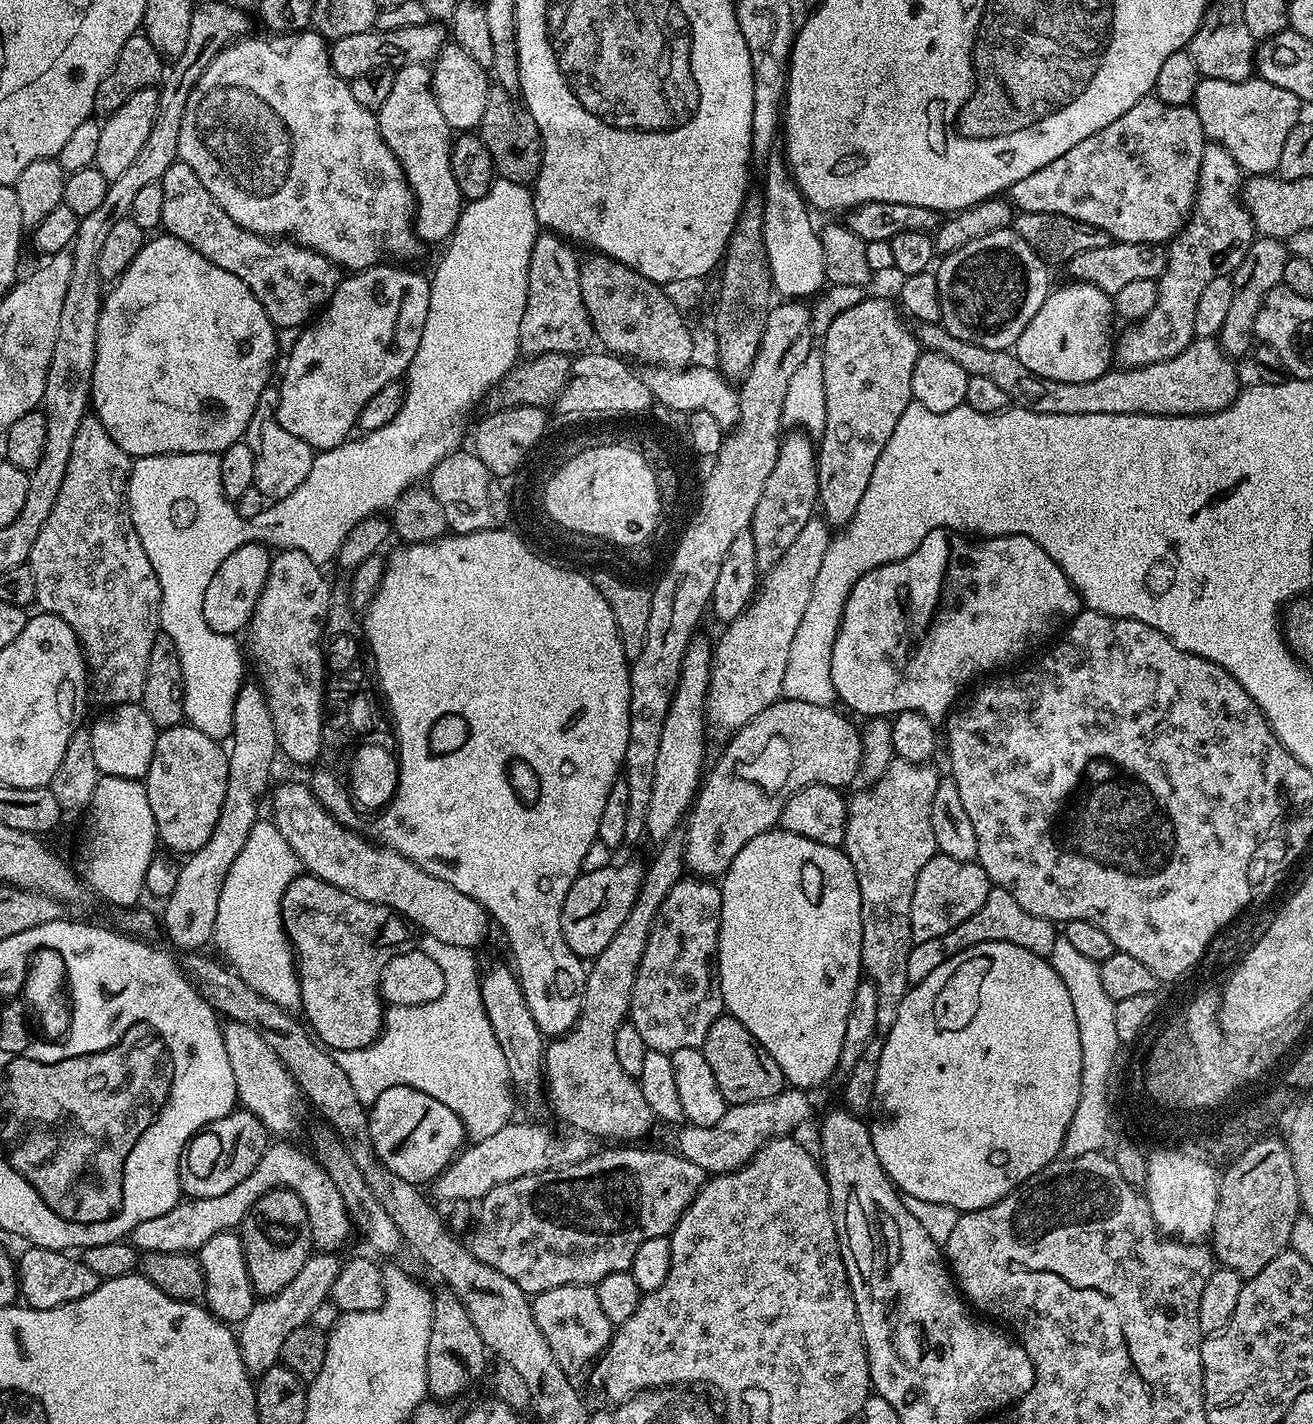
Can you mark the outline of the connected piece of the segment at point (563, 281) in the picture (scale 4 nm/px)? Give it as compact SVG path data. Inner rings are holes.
M544 230L530 250L526 310L520 327L520 351L525 357L580 354L593 343L592 323L586 314L586 302L582 302L582 286L578 286L580 260L571 247L575 248L565 237Z

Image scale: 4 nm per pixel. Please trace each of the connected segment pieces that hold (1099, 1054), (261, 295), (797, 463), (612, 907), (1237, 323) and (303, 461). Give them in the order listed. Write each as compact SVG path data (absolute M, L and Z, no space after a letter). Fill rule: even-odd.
M1066 988L1070 993L1070 1003L1074 1005L1074 1018L1078 1018L1078 1042L1082 1042L1082 1082L1078 1094L1078 1110L1074 1110L1074 1118L1070 1118L1070 1126L1066 1126L1063 1155L1067 1159L1082 1158L1082 1154L1099 1152L1109 1143L1105 1137L1105 1129L1110 1124L1108 1118L1108 1085L1106 1065L1112 1060L1112 1048L1121 1046L1118 1029L1114 1027L1114 1006L1116 1001L1106 994L1105 988Z
M179 162L169 163L166 174L158 181L159 188L160 196L164 199L160 204L160 220L164 223L163 231L167 235L186 242L186 246L198 250L198 254L214 262L214 266L222 266L222 270L230 270L230 274L242 278L242 282L250 286L254 298L262 302L266 314L272 319L276 328L307 325L327 305L334 290L339 286L342 279L341 269L322 254L303 248L291 238L259 236L238 226L238 222L234 222L234 218L230 218L230 214L226 214L226 210L222 210L218 202L214 202L210 190L206 190L206 186L198 182L198 174L194 174L190 166Z
M792 430L789 433L780 443L774 470L770 470L770 478L766 478L766 487L762 489L762 498L758 498L758 506L754 506L754 518L750 525L755 557L762 570L771 568L782 558L807 520L814 516L814 509L818 504L817 445L813 437L803 431Z
M607 864L602 870L581 871L580 877L570 886L570 894L562 902L562 938L575 956L595 958L610 946L610 938L626 922L626 914L634 906L644 881L645 865Z
M1260 236L1253 240L1250 250L1242 258L1236 271L1232 273L1234 299L1230 302L1230 311L1222 322L1222 330L1218 343L1229 356L1239 358L1253 351L1254 348L1254 318L1258 318L1258 310L1262 310L1266 294L1270 290L1281 287L1284 282L1286 262L1290 255L1289 245L1282 240L1275 240L1269 236Z
M269 386L262 390L258 398L256 413L250 418L246 439L250 450L254 450L254 478L252 483L255 491L260 491L262 495L268 496L269 501L286 498L286 494L294 494L298 486L310 474L310 466L314 449L302 438L294 438L290 430L282 430L282 426L276 421L275 410L278 406L280 389L276 386Z

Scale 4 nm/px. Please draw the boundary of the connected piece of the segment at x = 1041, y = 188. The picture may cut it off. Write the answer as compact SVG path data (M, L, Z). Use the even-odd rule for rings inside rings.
M1149 94L1130 106L1122 118L1114 118L1110 126L1102 126L1102 130L1090 134L1090 138L1082 138L1082 142L1066 150L1062 158L1054 158L1050 166L1042 166L1042 170L1034 170L1034 174L1022 178L1022 182L1014 182L1006 196L1013 209L1020 212L1062 214L1079 223L1098 226L1116 242L1163 245L1179 234L1196 203L1196 183L1205 143L1195 107L1170 106Z

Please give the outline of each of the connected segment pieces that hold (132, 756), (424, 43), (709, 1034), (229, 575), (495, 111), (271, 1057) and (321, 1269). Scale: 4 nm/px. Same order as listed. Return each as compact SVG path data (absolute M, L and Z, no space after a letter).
M139 702L118 704L101 712L104 713L90 725L90 747L94 749L94 762L98 762L98 770L106 776L140 780L150 770L150 758L154 758L154 746L158 735L156 724L150 722L150 714L146 714L144 705Z
M438 22L392 31L378 31L373 28L358 34L348 34L333 41L329 45L329 56L332 69L340 77L351 80L372 70L373 67L389 66L395 70L404 65L433 63L443 53L441 50L445 40L448 40L447 29Z
M721 1014L714 1026L706 1030L702 1051L718 1081L718 1090L722 1090L722 1098L730 1106L774 1098L774 1094L783 1092L786 1087L778 1062L774 1062L774 1058L770 1058L770 1054L766 1054L764 1047L756 1041L754 1034L750 1034L750 1030L746 1030L746 1026L730 1014Z
M263 543L243 544L234 550L234 554L230 554L230 558L226 558L226 562L222 562L222 566L218 566L214 578L210 578L210 586L206 586L206 598L202 598L202 614L210 630L236 636L247 629L256 612L262 586L266 586L272 558L273 553Z
M493 87L488 93L486 114L480 123L478 134L486 142L486 150L490 150L490 158L494 158L497 177L501 180L531 185L540 173L544 143L540 140L540 127L528 113L528 109L516 104L513 93L505 88Z
M228 1020L223 1029L222 1042L226 1042L226 1058L230 1058L239 1107L259 1118L269 1133L291 1137L288 1135L300 1124L300 1100L302 1104L302 1093L294 1078L266 1042L264 1033L237 1020Z
M313 1254L308 1257L306 1266L298 1270L298 1275L278 1294L257 1299L256 1305L246 1314L246 1318L238 1325L238 1339L242 1362L249 1374L259 1374L277 1367L282 1354L282 1342L286 1337L309 1323L315 1308L332 1294L334 1278L338 1278L338 1270L342 1265L341 1257L336 1254Z

